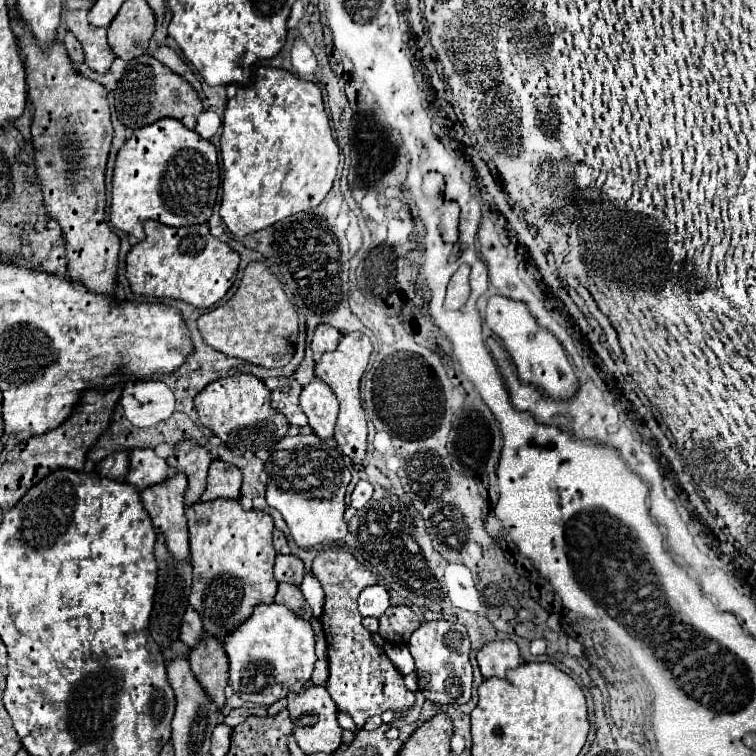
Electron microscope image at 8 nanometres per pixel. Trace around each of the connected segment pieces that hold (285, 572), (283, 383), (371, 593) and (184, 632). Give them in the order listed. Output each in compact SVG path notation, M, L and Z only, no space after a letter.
M276 555L274 577L278 583L300 585L304 579L304 563L294 555Z
M278 377L278 387L272 391L272 407L284 413L290 423L302 427L308 423L308 419L298 405L300 391L302 387L294 377Z
M382 585L366 587L358 597L358 609L362 617L380 617L390 605L388 591Z
M188 607L188 611L184 613L184 619L182 619L182 629L180 629L180 639L192 649L194 645L198 645L198 641L202 639L204 635L204 629L202 629L202 621L198 617L198 613Z

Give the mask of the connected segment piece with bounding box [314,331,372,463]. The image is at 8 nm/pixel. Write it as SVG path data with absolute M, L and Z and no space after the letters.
M352 331L352 333L344 333L340 337L340 343L336 347L336 351L326 351L320 361L316 361L314 367L314 375L318 379L322 379L338 397L340 403L340 413L338 413L338 423L336 423L336 443L340 445L342 453L348 455L354 463L362 461L366 455L366 417L364 411L360 407L360 379L366 371L368 359L372 353L372 343L370 337L360 333L360 331Z

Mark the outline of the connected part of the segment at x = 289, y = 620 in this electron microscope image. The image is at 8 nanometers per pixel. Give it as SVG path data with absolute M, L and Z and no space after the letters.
M256 605L254 615L226 639L224 649L230 661L230 685L246 703L268 707L286 697L288 691L302 691L312 675L316 663L314 631L308 621L296 617L284 605Z

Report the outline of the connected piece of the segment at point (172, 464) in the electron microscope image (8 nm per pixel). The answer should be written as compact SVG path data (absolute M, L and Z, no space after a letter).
M182 441L174 447L174 455L168 459L168 467L176 473L186 473L188 491L186 491L186 507L192 507L200 501L200 495L206 489L206 475L210 467L210 453L196 445L194 441Z

